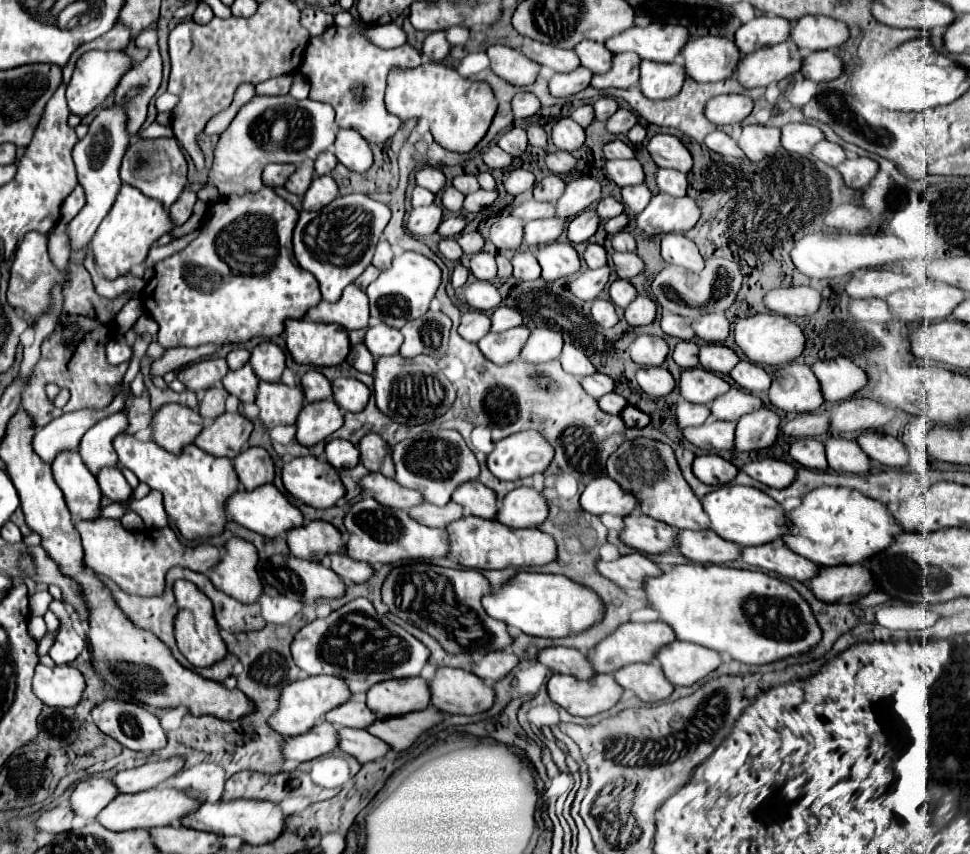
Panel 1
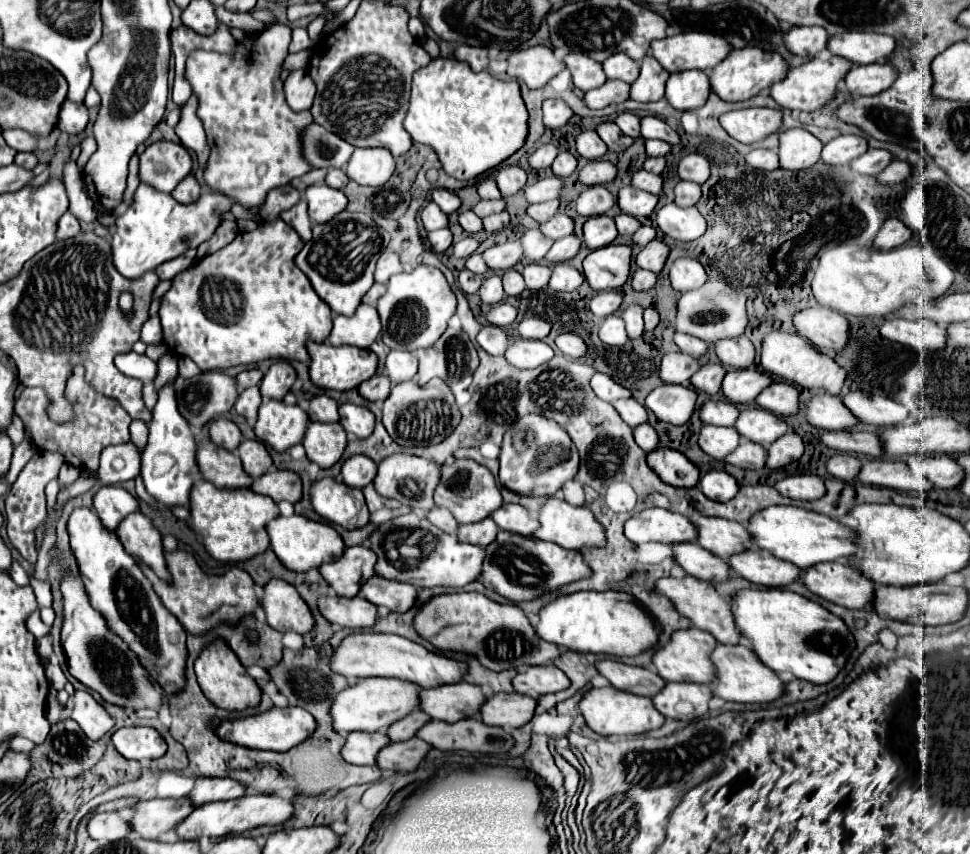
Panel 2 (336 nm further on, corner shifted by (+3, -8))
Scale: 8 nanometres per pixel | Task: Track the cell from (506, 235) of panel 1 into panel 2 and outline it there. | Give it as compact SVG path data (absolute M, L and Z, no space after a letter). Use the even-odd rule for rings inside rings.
M526 231L522 237L520 237L520 245L522 245L522 251L524 251L524 259L530 263L536 263L540 259L544 259L544 255L548 253L548 249L552 247L552 239L544 237L540 231Z

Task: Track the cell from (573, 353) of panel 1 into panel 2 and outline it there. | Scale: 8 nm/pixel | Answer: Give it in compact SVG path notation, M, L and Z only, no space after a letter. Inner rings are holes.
M594 373L590 379L590 385L594 389L596 395L600 395L600 399L604 401L614 401L614 399L624 399L630 397L630 391L618 383L614 383L608 375L604 373Z

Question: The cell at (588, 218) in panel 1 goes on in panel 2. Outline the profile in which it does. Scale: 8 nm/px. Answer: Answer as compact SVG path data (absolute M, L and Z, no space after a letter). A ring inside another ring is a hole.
M608 215L590 217L584 223L584 243L590 251L610 245L616 239L616 235L618 235L616 225L614 225L612 217L608 217Z

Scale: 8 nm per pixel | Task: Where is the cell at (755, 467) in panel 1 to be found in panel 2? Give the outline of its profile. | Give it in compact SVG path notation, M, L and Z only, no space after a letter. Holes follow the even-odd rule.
M792 475L778 481L774 489L784 497L800 499L800 501L814 501L816 497L824 495L822 477L816 475Z

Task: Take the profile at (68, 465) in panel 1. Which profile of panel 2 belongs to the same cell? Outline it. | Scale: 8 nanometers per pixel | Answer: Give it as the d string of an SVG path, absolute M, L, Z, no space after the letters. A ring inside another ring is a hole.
M76 507L70 513L68 533L70 533L70 547L78 561L78 569L80 569L84 587L88 589L92 607L96 611L104 613L104 617L108 617L108 625L112 625L112 631L116 631L124 641L128 641L128 645L134 653L140 653L140 661L144 661L144 667L150 671L150 677L162 685L166 695L172 695L178 689L182 689L184 687L184 665L186 665L186 629L160 603L160 599L156 597L156 593L152 589L152 583L138 569L134 557L130 557L124 551L120 539L102 525L102 521L98 519L98 515L92 507Z

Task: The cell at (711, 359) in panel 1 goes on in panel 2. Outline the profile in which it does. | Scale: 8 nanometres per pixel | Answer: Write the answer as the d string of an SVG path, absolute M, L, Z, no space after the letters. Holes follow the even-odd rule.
M732 369L722 381L722 393L732 403L752 403L760 389L766 389L772 377L756 369Z

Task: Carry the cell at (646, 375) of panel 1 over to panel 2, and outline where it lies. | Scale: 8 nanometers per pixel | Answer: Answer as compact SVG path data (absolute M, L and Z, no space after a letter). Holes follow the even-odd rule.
M660 385L646 397L646 407L672 425L684 425L696 405L696 391L684 385Z

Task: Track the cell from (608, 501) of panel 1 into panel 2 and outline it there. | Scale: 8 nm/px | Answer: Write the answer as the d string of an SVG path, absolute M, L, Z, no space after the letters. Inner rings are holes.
M652 507L636 513L624 523L624 535L640 545L648 541L658 541L658 543L680 543L680 541L694 541L696 529L692 529L690 519L672 513L668 509Z

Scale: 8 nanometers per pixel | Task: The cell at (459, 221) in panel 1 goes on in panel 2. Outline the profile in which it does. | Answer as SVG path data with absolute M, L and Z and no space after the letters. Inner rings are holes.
M472 235L460 239L458 243L452 245L452 251L454 251L454 257L460 257L460 259L466 259L470 257L474 251L478 249L478 239L474 239Z

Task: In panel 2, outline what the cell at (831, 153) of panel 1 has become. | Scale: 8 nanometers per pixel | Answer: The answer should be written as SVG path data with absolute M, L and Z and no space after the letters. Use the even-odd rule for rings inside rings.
M868 149L862 157L856 157L850 163L850 169L862 175L878 175L888 163L892 161L892 155L884 149Z

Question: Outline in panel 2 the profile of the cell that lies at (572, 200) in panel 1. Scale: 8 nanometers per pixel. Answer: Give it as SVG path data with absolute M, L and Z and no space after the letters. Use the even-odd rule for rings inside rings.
M594 185L580 193L580 197L576 201L576 211L578 211L578 215L592 217L592 215L608 213L612 209L612 205L614 205L614 199L608 193L608 189L602 185Z

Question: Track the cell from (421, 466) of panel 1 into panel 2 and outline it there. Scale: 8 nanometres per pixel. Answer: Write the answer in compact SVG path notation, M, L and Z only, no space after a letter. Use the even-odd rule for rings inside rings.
M454 459L450 465L440 465L440 483L434 491L434 503L438 507L446 507L458 523L476 523L496 511L502 505L502 497L488 467L474 459Z

